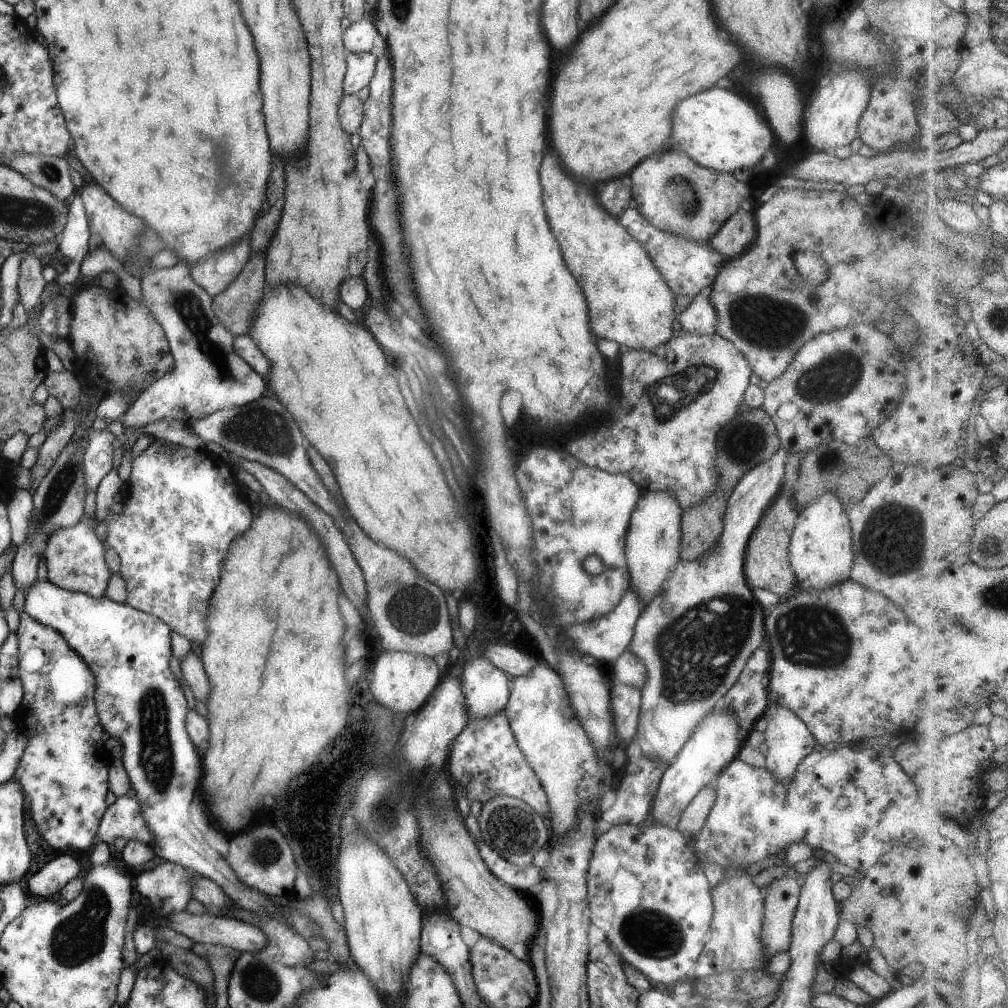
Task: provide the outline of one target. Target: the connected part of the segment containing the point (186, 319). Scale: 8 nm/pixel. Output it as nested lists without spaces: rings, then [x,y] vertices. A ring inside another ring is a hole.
[[[131,246],[120,262],[138,274],[141,300],[161,326],[173,360],[173,368],[142,390],[123,413],[123,428],[141,428],[163,418],[186,424],[262,396],[267,388],[266,378],[256,374],[235,354],[235,336],[217,320],[212,298],[193,282],[187,264],[177,262],[171,268],[152,268],[151,257],[145,258],[137,246]]]

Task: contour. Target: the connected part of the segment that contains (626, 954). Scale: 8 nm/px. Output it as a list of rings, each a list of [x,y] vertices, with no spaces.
[[[652,822],[605,827],[591,848],[591,858],[585,874],[590,924],[603,931],[610,948],[620,961],[627,962],[645,976],[653,987],[666,991],[691,974],[697,956],[708,940],[713,915],[709,884],[691,843],[677,830]]]

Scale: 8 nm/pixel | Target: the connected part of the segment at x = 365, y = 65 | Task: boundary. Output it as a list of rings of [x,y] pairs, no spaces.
[[[371,52],[348,53],[346,70],[342,79],[342,95],[354,95],[365,88],[373,77],[376,57]]]

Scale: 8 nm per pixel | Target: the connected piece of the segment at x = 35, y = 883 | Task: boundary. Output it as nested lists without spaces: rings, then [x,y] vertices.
[[[69,852],[58,855],[44,866],[41,866],[33,876],[27,878],[29,900],[45,900],[61,890],[73,877],[77,877],[79,868],[77,860]]]

